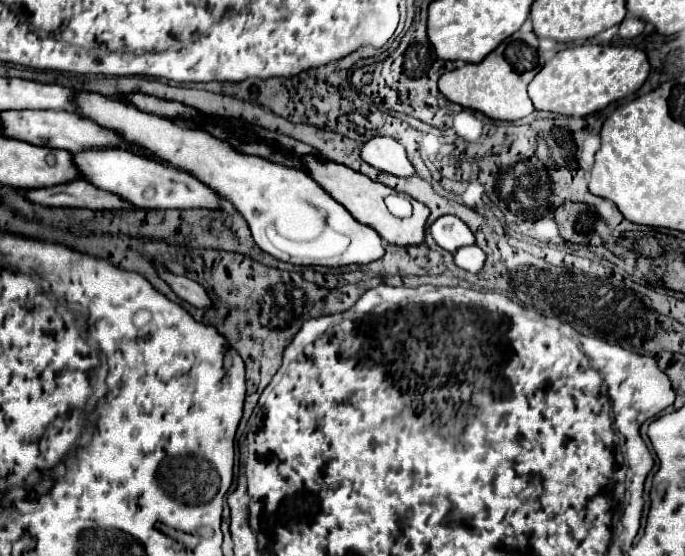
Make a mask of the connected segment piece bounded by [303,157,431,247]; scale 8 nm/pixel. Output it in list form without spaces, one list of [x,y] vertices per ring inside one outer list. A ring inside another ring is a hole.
[[[305,157],[303,163],[309,169],[309,175],[323,187],[327,189],[327,193],[331,193],[341,205],[345,205],[345,209],[349,209],[349,213],[363,225],[369,225],[371,229],[375,229],[387,243],[391,245],[399,245],[399,247],[411,247],[411,245],[421,245],[425,241],[425,225],[427,219],[431,215],[429,207],[425,207],[423,203],[419,203],[417,199],[403,195],[411,205],[413,205],[413,213],[409,217],[395,217],[387,205],[385,205],[385,197],[387,195],[395,195],[395,191],[391,187],[385,187],[383,183],[371,181],[367,175],[357,173],[341,163],[333,163],[333,161],[319,161],[317,157]]]

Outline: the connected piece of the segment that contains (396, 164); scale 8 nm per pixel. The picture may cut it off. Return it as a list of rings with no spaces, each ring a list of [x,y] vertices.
[[[377,137],[363,145],[361,157],[373,165],[375,169],[381,169],[385,173],[391,173],[395,177],[411,177],[415,175],[413,163],[407,159],[405,149],[389,137]]]

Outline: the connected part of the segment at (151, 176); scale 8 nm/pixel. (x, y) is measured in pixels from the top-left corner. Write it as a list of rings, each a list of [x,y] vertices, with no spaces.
[[[107,149],[107,151],[83,151],[73,155],[81,175],[105,191],[113,191],[123,199],[129,199],[137,207],[147,209],[221,209],[223,197],[201,183],[197,177],[183,169],[171,169],[153,159],[139,157],[125,149]]]

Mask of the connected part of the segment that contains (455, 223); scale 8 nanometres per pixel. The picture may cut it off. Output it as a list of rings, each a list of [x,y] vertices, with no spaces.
[[[443,215],[441,219],[437,219],[431,225],[431,235],[439,247],[451,253],[455,253],[459,247],[475,245],[475,235],[471,233],[471,229],[459,217],[451,215]]]

